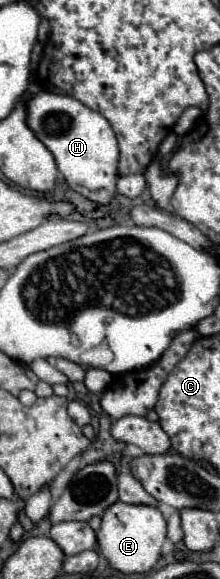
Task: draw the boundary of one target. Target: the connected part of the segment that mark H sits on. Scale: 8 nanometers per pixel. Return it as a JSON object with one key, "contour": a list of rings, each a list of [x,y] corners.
{"contour":[[[38,92],[26,100],[28,126],[52,152],[68,186],[96,204],[110,204],[116,196],[118,144],[108,120],[72,96]]]}

